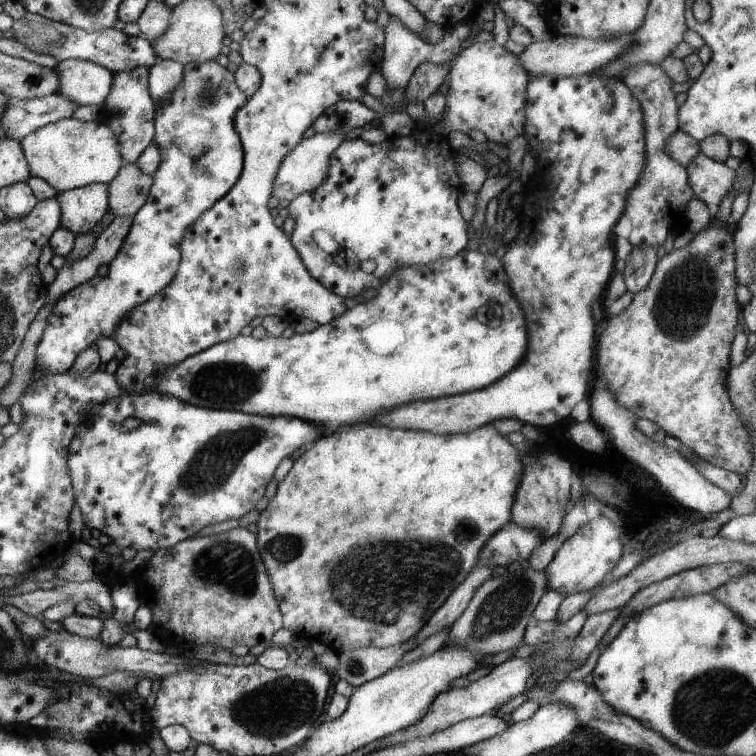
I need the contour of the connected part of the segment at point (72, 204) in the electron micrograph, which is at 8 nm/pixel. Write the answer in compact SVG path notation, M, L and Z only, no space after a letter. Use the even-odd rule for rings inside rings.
M90 183L56 196L61 206L61 226L76 236L92 232L109 211L109 185Z

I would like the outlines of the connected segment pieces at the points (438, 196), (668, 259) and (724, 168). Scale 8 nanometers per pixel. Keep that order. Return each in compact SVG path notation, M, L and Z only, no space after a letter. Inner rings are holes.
M420 127L415 131L409 133L406 136L392 136L385 139L383 142L376 144L370 144L364 139L358 137L357 139L344 139L334 152L330 155L329 169L327 177L314 189L312 192L305 192L300 194L294 200L291 200L286 204L289 215L295 220L295 225L291 234L292 243L295 246L298 254L301 255L306 268L309 273L318 279L328 290L333 291L341 297L354 297L361 295L362 292L368 290L368 288L378 288L382 284L382 278L390 276L394 270L402 268L402 266L412 266L412 264L428 264L432 260L438 260L438 258L452 258L456 256L462 248L466 248L468 244L468 224L466 219L462 216L459 209L458 197L460 196L460 188L462 188L462 182L458 178L458 172L454 168L454 149L450 146L449 139L444 135L438 135L434 131L433 127ZM314 232L326 232L330 238L334 238L339 243L340 251L334 252L334 254L328 254L318 246L316 238L314 238ZM374 262L374 268L366 270L362 266L370 266Z
M713 217L710 226L696 233L689 244L681 249L673 249L662 256L657 262L650 282L634 295L630 306L624 312L615 314L610 320L606 320L605 327L601 329L598 339L598 378L602 379L603 383L615 394L619 405L625 406L636 420L648 419L655 422L663 428L666 435L681 440L682 444L685 444L691 452L712 466L739 475L747 475L751 472L755 456L752 456L750 438L728 398L726 378L724 378L724 376L729 376L730 344L734 340L736 324L738 324L738 300L736 300L736 286L734 286L737 277L734 276L734 270L737 270L737 266L734 266L734 243L735 238L732 238L732 234L728 232L726 224L718 224L716 218Z
M702 151L687 164L689 183L694 197L705 202L714 212L731 190L736 174L726 163L708 158Z

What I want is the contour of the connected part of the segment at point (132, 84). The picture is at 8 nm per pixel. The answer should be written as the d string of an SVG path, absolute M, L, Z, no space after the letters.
M140 65L132 70L118 71L103 108L108 114L106 124L117 135L123 161L126 164L135 163L146 148L153 144L156 133L156 106L149 90L149 68Z

